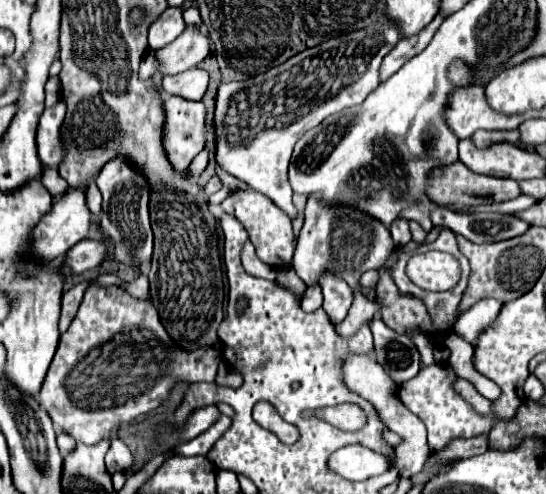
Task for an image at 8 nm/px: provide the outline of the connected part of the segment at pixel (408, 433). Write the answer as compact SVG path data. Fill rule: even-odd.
M350 353L350 355L344 357L344 361L342 361L342 377L344 377L344 385L352 393L368 399L374 405L374 409L380 413L380 421L384 421L384 427L388 431L400 435L400 443L394 447L394 463L396 463L396 467L400 471L400 477L412 477L412 475L420 473L422 467L424 467L424 461L428 459L428 453L430 453L428 443L426 443L426 427L414 413L410 413L400 403L398 397L394 397L398 385L384 373L384 369L372 357L362 355L362 353L360 355Z

